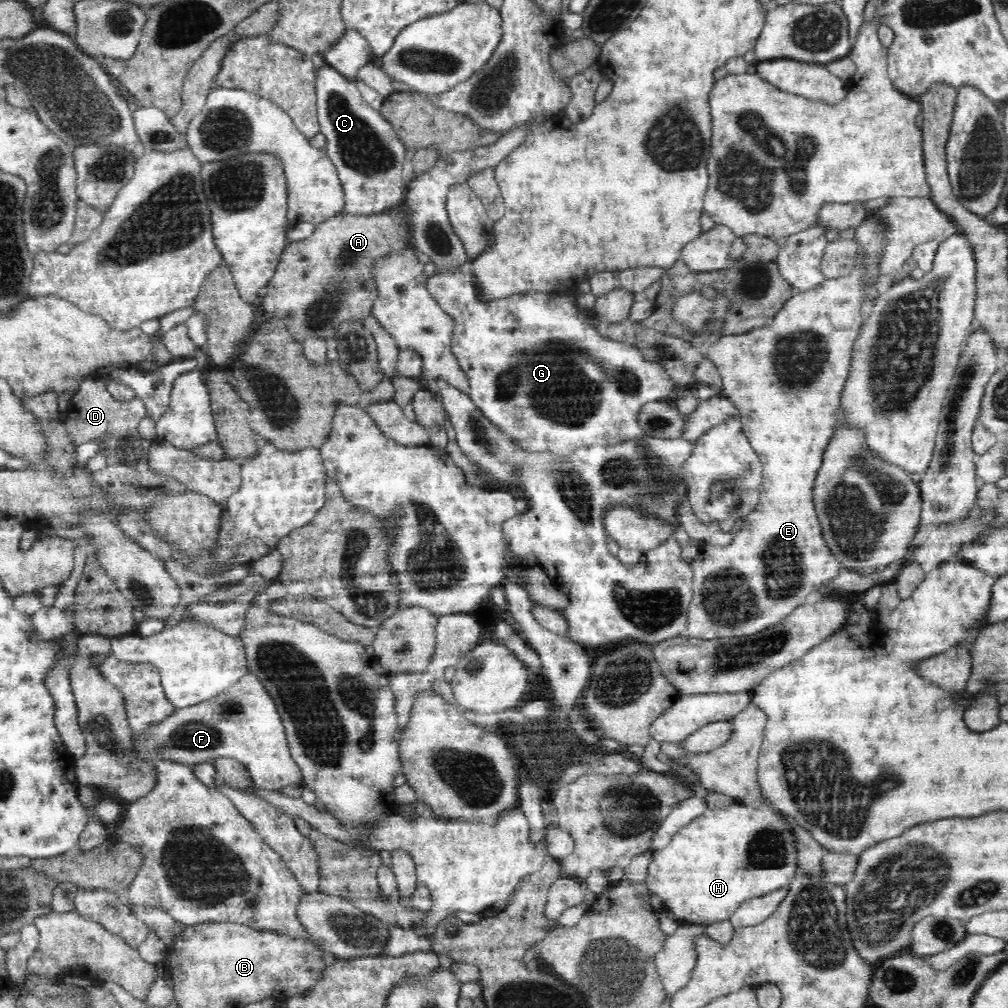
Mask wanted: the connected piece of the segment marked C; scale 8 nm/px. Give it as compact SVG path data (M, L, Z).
M326 62L315 71L315 89L317 90L319 132L326 137L326 154L337 169L343 186L345 200L343 212L354 215L373 215L384 213L387 209L400 205L405 198L402 170L406 160L406 145L398 139L390 122L379 114L378 109L371 108L368 102L364 101L355 79L342 75Z

